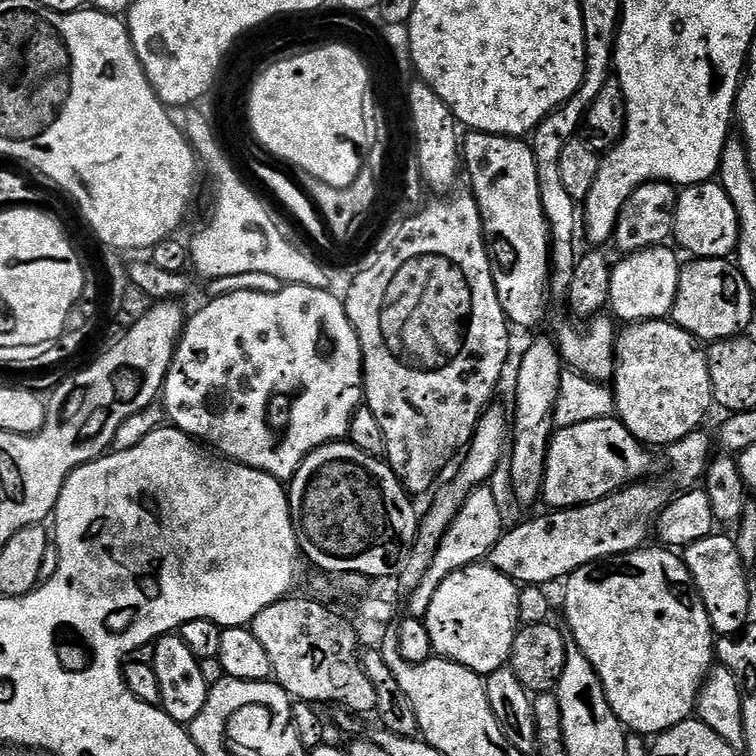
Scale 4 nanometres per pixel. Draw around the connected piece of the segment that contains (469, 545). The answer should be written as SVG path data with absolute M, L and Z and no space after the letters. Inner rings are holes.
M481 486L468 496L466 503L460 508L454 522L448 527L446 534L440 540L439 548L435 552L434 562L427 568L422 582L409 595L407 615L413 620L421 620L429 612L430 602L433 601L434 591L441 583L469 564L483 561L492 551L504 533L502 526L502 506L494 498L490 486Z

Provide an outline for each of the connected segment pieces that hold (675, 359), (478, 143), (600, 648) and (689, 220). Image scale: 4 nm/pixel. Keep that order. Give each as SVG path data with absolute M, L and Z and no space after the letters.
M671 319L630 324L617 335L614 412L626 426L626 430L630 430L634 439L645 446L652 446L651 444L667 446L678 442L703 425L700 423L711 408L714 408L714 401L708 357L695 336L672 323Z
M469 131L462 140L462 168L470 185L472 197L484 223L484 239L488 242L488 254L492 258L492 277L502 302L502 310L509 325L520 328L536 328L544 320L544 311L550 301L550 253L552 233L548 231L548 219L542 210L542 194L538 190L538 166L534 162L532 145L527 139L515 136L495 136L485 132Z
M645 546L643 548L637 548L634 552L627 552L626 554L622 554L621 556L609 556L607 560L597 560L594 564L587 564L586 566L582 566L578 570L574 570L571 576L567 577L563 581L562 587L564 587L564 616L568 619L568 628L567 631L570 633L572 631L572 636L574 639L575 647L580 649L582 654L586 654L586 658L588 661L592 663L594 666L594 670L598 674L598 678L602 682L602 686L606 690L606 698L610 702L610 706L614 710L614 714L619 718L620 723L624 725L625 729L629 733L639 734L645 738L655 738L660 735L661 732L669 732L674 726L678 726L682 723L682 721L689 719L695 713L696 710L696 699L700 697L700 688L704 685L704 680L708 676L708 670L712 667L714 663L714 633L712 631L712 623L710 622L710 618L706 614L706 606L700 601L700 596L696 593L696 588L692 584L692 575L688 572L688 567L685 566L683 559L675 551L669 550L664 546L655 546L656 548L652 548L653 546Z
M718 182L687 185L677 195L676 212L672 216L672 236L692 258L722 260L736 251L738 238L738 214L734 214L734 202L726 198L726 190Z

